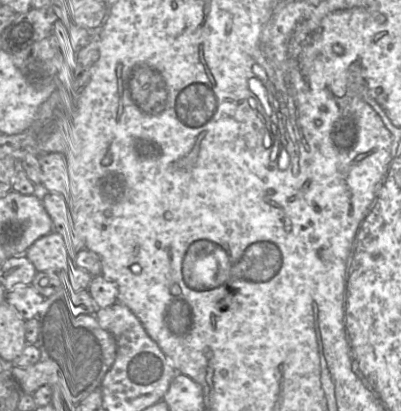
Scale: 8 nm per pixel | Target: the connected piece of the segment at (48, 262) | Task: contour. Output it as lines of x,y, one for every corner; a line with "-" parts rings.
51,232
37,239
25,252
37,272
66,271
73,282
72,266
76,266
62,235

